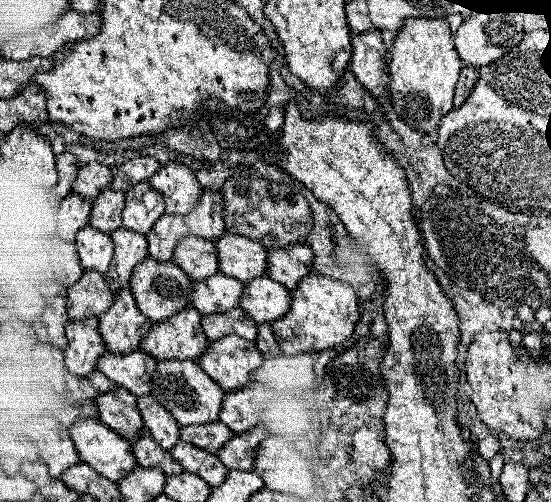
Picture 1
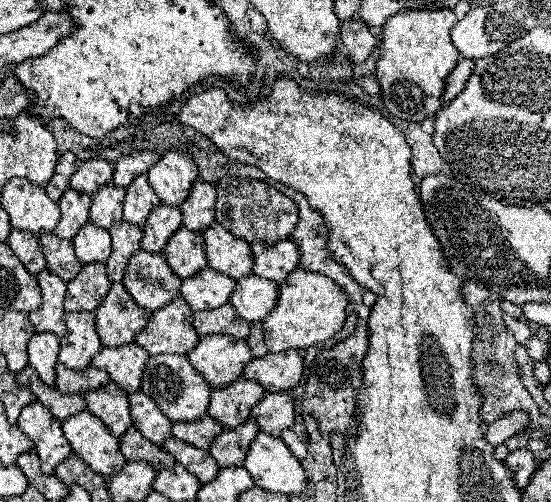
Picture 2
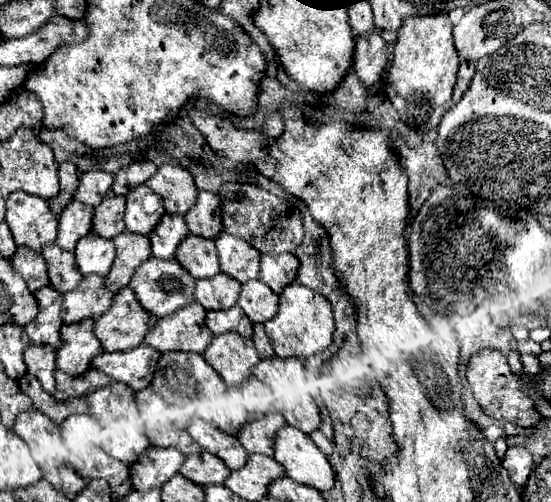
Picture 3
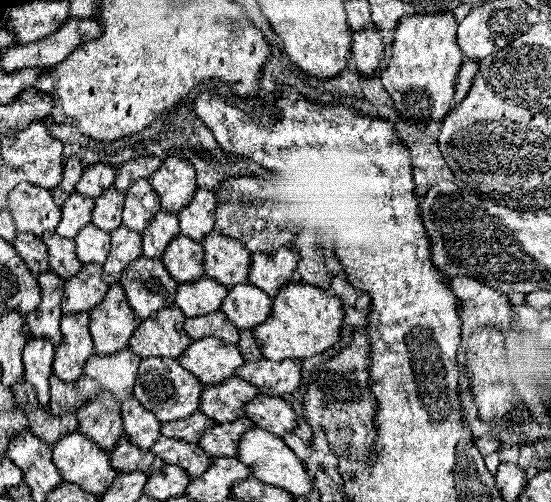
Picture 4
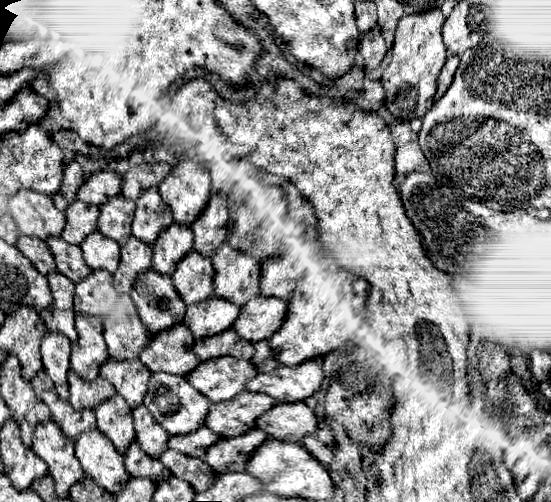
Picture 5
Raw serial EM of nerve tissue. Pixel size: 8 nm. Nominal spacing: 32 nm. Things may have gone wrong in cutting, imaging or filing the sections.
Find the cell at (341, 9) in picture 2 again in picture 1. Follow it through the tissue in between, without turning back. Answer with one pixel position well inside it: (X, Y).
(358, 18)

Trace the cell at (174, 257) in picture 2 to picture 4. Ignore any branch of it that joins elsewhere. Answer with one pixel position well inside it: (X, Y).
(184, 260)

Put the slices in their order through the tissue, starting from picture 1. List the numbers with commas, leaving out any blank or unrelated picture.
1, 3, 4, 5, 2

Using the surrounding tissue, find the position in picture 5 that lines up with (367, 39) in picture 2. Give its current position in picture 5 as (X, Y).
(378, 44)

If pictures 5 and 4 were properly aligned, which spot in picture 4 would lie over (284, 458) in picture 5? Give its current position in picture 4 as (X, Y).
(264, 446)

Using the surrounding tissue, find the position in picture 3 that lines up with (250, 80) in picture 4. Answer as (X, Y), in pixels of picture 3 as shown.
(242, 92)

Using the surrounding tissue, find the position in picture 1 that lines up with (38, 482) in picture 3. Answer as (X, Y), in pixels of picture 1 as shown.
(30, 494)

